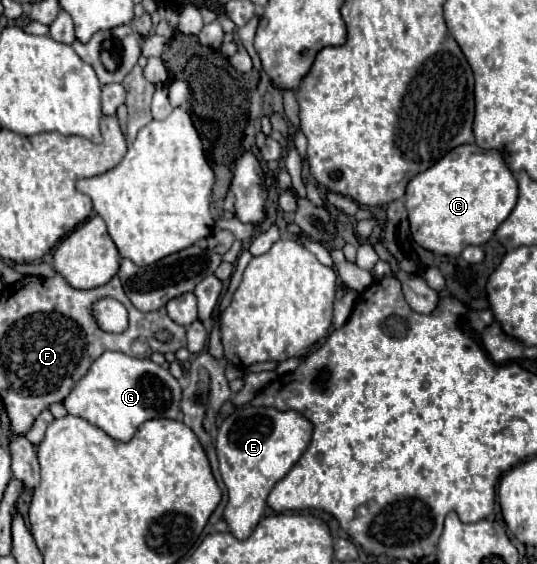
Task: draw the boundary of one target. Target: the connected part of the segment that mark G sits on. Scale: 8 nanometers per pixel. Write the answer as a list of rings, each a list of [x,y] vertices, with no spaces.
[[[103,352],[63,400],[63,406],[69,414],[99,426],[111,438],[129,442],[145,420],[179,418],[179,400],[181,388],[169,370],[149,358],[135,358],[123,352]]]

